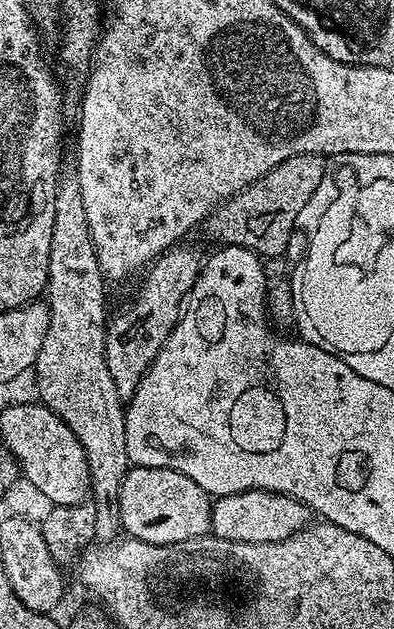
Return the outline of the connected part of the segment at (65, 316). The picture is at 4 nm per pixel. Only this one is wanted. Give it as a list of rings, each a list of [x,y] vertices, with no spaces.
[[[60,176],[59,186],[55,192],[53,211],[55,212],[53,215],[53,243],[49,247],[49,271],[47,272],[47,288],[45,290],[45,304],[51,311],[51,322],[49,323],[49,331],[45,331],[45,343],[41,343],[41,351],[35,360],[33,374],[35,373],[35,385],[39,388],[38,400],[66,423],[69,427],[69,431],[73,431],[73,435],[77,435],[77,439],[85,451],[85,457],[89,463],[89,475],[91,476],[91,491],[89,497],[90,500],[95,502],[95,510],[97,511],[97,531],[95,535],[100,542],[111,543],[120,536],[123,527],[121,523],[121,511],[119,510],[119,496],[121,495],[121,483],[125,479],[127,470],[131,465],[131,460],[129,459],[127,448],[125,447],[125,419],[127,415],[125,412],[125,399],[121,395],[117,395],[117,386],[113,383],[113,375],[109,375],[109,366],[105,363],[105,343],[103,340],[107,334],[107,322],[109,320],[109,312],[107,313],[107,297],[103,294],[105,278],[101,267],[97,263],[97,251],[93,247],[93,235],[89,235],[89,219],[85,219],[85,199],[81,199],[81,187],[79,186],[78,176]]]

